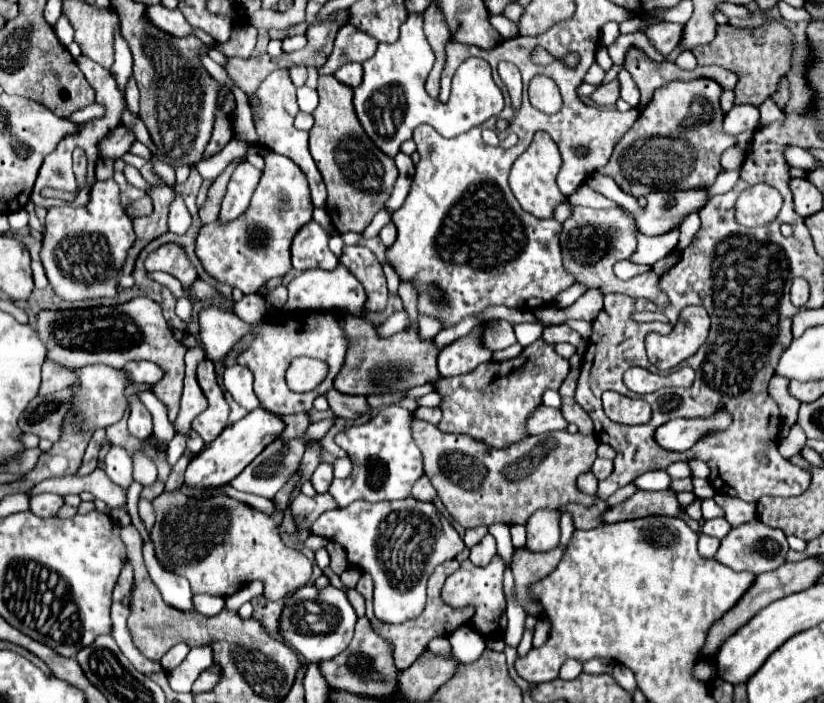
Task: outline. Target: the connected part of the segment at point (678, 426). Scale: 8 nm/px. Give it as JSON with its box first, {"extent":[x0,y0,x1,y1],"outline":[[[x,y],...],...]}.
{"extent":[654,410,731,452],"outline":[[[720,410],[710,418],[674,419],[656,428],[654,440],[666,450],[683,452],[704,436],[725,430],[731,421],[726,410]]]}

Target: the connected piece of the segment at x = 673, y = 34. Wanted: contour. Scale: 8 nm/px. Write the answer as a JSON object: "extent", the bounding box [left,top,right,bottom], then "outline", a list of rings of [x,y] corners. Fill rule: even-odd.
{"extent":[644,22,682,54],"outline":[[[660,22],[650,26],[644,34],[648,36],[648,40],[652,42],[652,46],[656,50],[660,50],[660,54],[670,54],[676,48],[676,42],[680,42],[680,26],[682,24],[668,24],[668,22]]]}

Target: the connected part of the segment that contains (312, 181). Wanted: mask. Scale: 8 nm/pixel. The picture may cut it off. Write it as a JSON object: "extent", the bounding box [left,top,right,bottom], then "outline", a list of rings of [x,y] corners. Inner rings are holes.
{"extent":[256,70,326,208],"outline":[[[274,70],[272,74],[268,74],[262,82],[262,86],[256,92],[258,96],[258,116],[260,122],[256,124],[256,132],[260,136],[260,146],[274,150],[276,154],[282,154],[286,158],[290,158],[294,164],[300,166],[300,170],[306,174],[308,184],[310,184],[310,192],[312,192],[312,204],[316,208],[322,208],[326,202],[326,186],[324,180],[320,178],[320,170],[316,168],[310,152],[308,152],[308,132],[296,130],[294,126],[294,118],[298,114],[298,104],[296,104],[296,88],[288,78],[286,70]]]}

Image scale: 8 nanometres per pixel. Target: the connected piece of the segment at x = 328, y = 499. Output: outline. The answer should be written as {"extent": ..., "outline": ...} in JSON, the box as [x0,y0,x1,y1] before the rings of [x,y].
{"extent":[290,494,338,530],"outline":[[[298,494],[298,498],[292,502],[290,510],[292,510],[292,516],[294,516],[294,522],[296,526],[308,530],[308,526],[322,514],[322,512],[328,512],[328,510],[334,510],[338,508],[336,500],[332,498],[332,494],[316,494],[314,498],[308,498],[304,494]]]}

